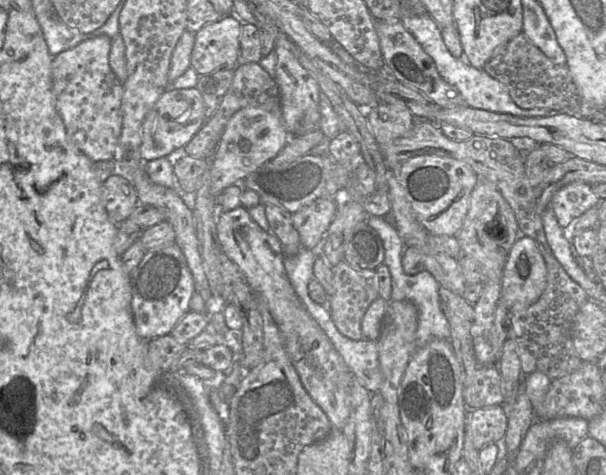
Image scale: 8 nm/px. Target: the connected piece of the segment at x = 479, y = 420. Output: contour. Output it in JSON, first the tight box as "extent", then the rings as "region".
{"extent":[465,405,507,450],"region":[[[502,405],[478,410],[467,410],[465,449],[480,450],[486,445],[497,444],[504,439],[507,417]]]}

